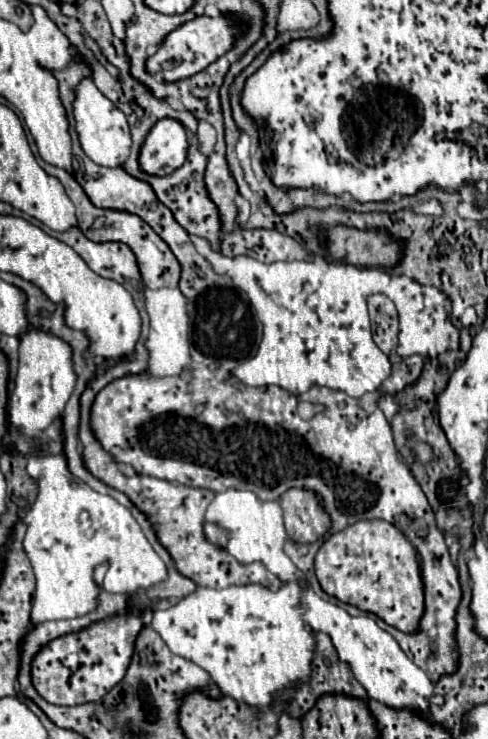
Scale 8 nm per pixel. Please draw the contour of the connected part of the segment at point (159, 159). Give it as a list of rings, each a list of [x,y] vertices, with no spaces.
[[[173,118],[159,120],[141,148],[139,164],[147,174],[167,176],[187,160],[187,128]]]

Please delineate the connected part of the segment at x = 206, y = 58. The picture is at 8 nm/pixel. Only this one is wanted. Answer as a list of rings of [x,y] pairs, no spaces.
[[[219,14],[217,18],[199,16],[195,20],[185,22],[183,26],[179,26],[177,30],[173,30],[167,36],[167,40],[159,46],[159,50],[153,56],[149,56],[147,70],[149,72],[161,70],[167,82],[189,78],[197,72],[205,70],[211,62],[215,62],[223,54],[227,54],[245,32],[247,32],[247,26],[239,24],[235,14]]]

